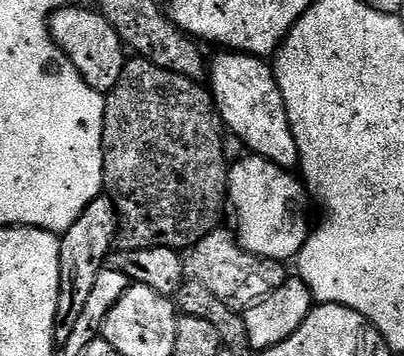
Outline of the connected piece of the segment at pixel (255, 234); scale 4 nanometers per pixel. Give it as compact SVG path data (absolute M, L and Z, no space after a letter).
M254 154L230 165L227 173L229 208L235 211L239 243L244 250L261 258L280 262L294 261L309 235L307 204L309 196L304 185L290 171Z

